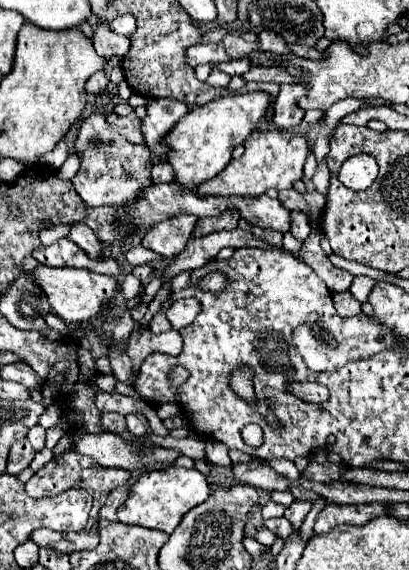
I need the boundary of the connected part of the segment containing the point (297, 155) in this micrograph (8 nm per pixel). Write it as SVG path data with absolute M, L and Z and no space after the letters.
M278 128L254 130L246 142L244 142L244 154L238 160L230 160L230 164L212 180L206 184L200 184L196 190L198 196L250 196L258 198L266 192L266 188L292 188L292 182L296 182L302 176L304 160L308 154L308 144L304 134L300 132L278 132Z

